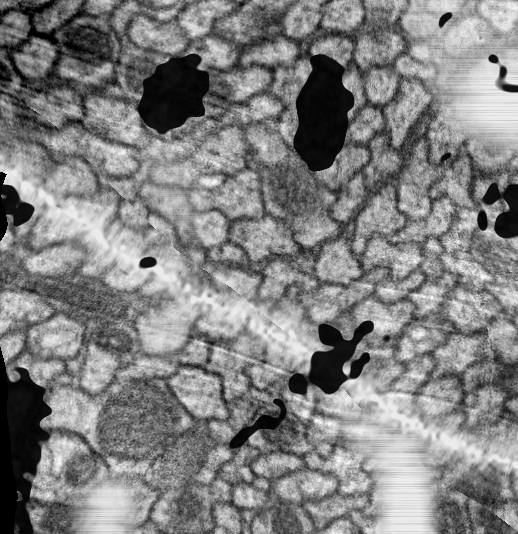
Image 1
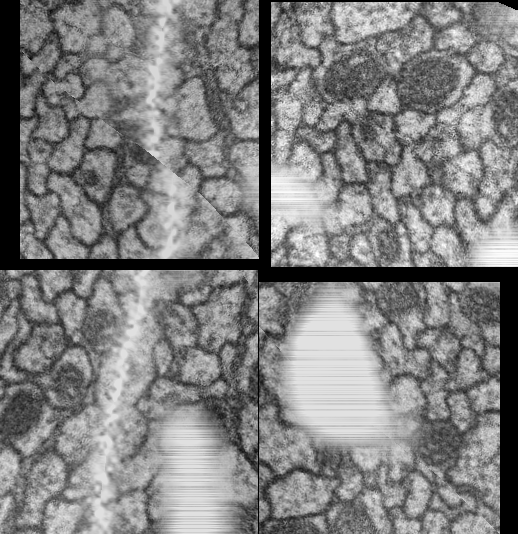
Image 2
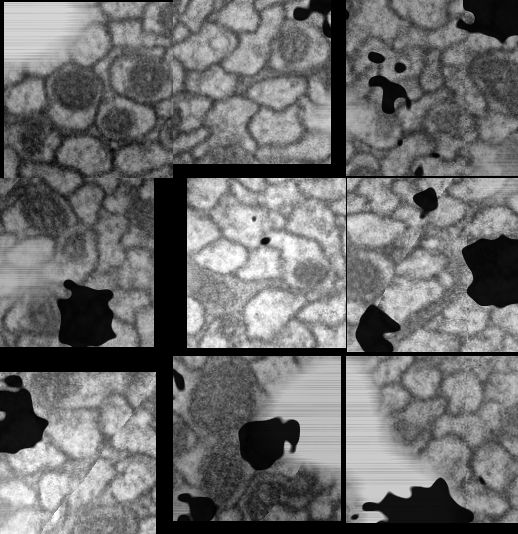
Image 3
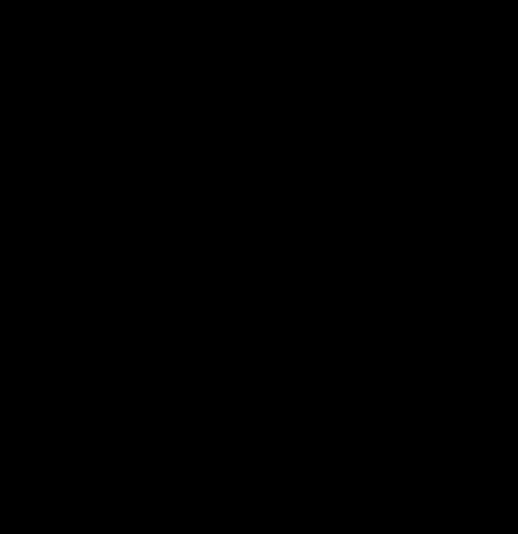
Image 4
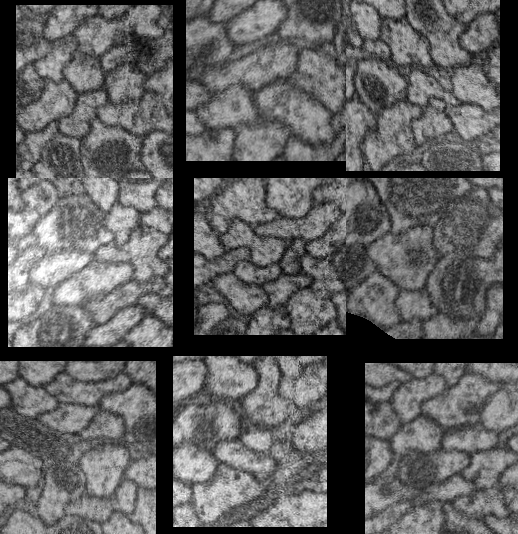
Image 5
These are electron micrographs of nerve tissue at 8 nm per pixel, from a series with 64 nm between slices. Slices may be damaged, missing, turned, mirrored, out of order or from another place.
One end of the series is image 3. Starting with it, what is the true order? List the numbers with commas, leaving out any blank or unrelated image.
3, 2, 5, 1

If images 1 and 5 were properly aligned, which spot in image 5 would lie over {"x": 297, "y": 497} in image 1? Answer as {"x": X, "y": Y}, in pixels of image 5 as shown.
{"x": 77, "y": 299}

